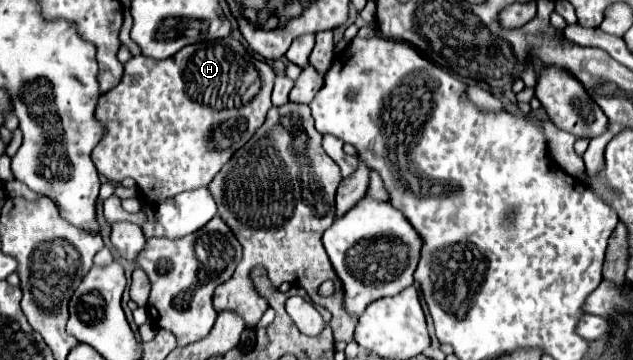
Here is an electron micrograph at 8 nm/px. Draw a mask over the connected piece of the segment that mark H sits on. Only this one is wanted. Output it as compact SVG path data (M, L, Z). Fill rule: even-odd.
M225 37L225 39L217 39L217 41L207 41L207 43L195 43L195 45L189 45L185 49L181 49L179 53L175 53L173 57L169 59L163 59L163 61L157 61L157 59L149 59L145 55L137 55L133 57L131 61L125 63L125 71L123 71L123 77L121 77L121 83L111 89L109 93L101 95L99 97L99 103L97 103L97 109L95 109L95 117L99 123L103 123L105 127L105 135L101 137L101 141L97 143L97 147L93 149L91 153L91 159L99 171L99 175L103 175L109 183L121 183L125 177L131 177L135 179L137 187L141 189L141 199L145 205L153 207L169 197L175 197L177 193L185 191L185 189L197 189L197 187L203 187L207 183L211 183L211 179L221 171L221 167L233 157L233 153L237 149L241 149L251 137L253 133L261 127L261 123L265 123L265 117L267 117L267 111L273 107L271 103L271 91L273 91L273 81L275 81L275 71L271 65L267 65L265 61L259 61L255 59L253 55L247 53L247 49L233 37Z

